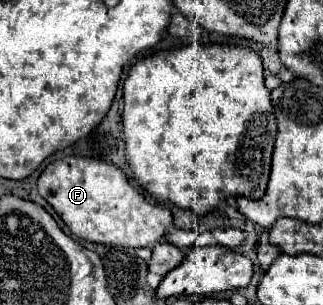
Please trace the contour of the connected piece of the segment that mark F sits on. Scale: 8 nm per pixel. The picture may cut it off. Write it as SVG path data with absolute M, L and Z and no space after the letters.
M65 156L45 166L37 182L39 194L55 208L71 234L95 242L125 248L153 248L161 242L173 216L167 208L151 204L129 182L123 170L113 164L83 156Z

